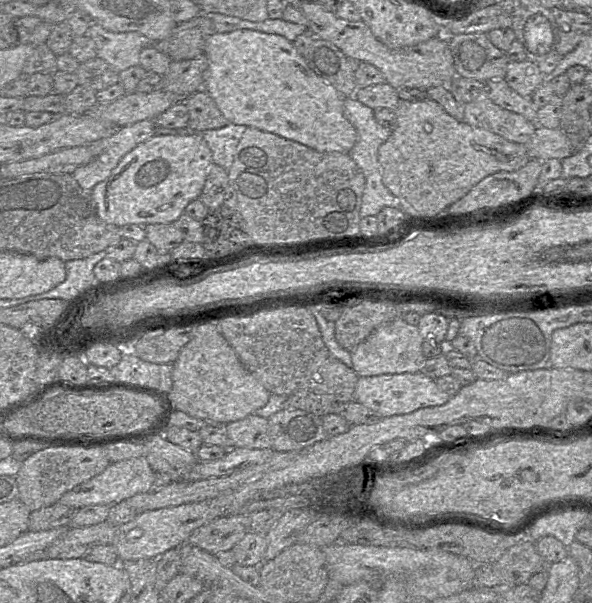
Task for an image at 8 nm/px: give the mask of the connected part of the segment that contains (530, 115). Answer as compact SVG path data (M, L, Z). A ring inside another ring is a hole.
M504 79L486 82L489 98L498 106L517 113L536 123L538 109L531 98L522 97L511 89Z

